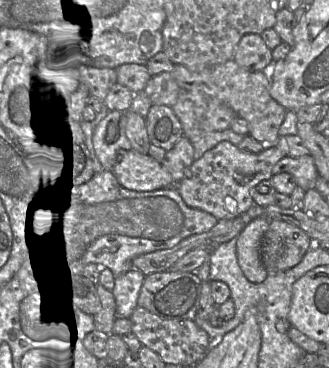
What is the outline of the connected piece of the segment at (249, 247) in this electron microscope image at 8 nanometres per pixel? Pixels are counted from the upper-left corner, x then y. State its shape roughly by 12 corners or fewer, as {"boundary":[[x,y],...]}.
{"boundary":[[257,217],[237,236],[244,276],[263,282],[268,272],[260,245],[270,220]]}

